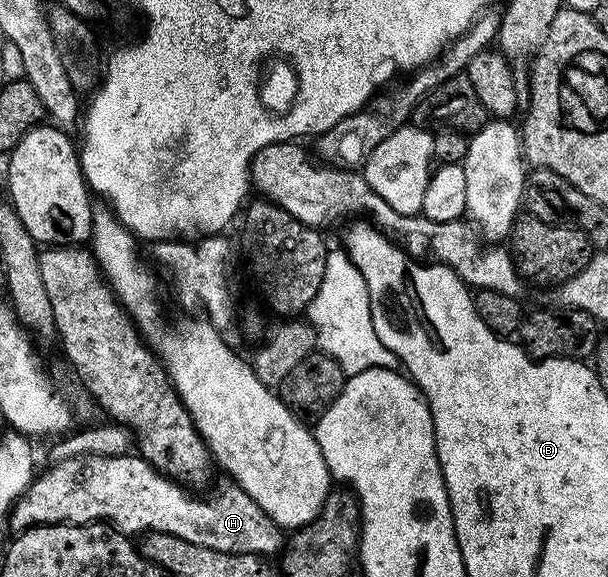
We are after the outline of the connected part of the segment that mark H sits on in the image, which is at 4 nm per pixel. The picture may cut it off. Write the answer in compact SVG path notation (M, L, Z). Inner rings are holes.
M137 453L68 459L52 464L40 475L45 481L35 485L35 507L31 507L31 515L42 525L104 521L130 537L158 531L183 537L191 545L219 549L219 553L262 557L276 556L283 547L282 528L232 481L219 484L206 499L196 499L185 492L188 490L182 484L152 467Z

